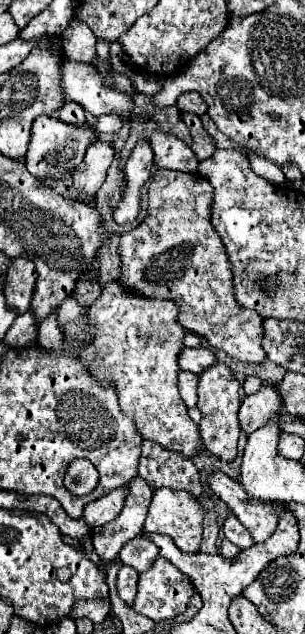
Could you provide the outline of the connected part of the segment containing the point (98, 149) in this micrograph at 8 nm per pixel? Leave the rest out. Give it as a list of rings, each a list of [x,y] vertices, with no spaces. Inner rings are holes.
[[[98,139],[86,149],[80,167],[64,181],[54,181],[54,179],[42,179],[42,181],[46,181],[50,187],[58,189],[60,193],[64,193],[64,197],[70,199],[78,199],[76,191],[86,191],[90,197],[94,197],[106,179],[106,171],[112,159],[114,159],[114,147],[108,141]],[[68,185],[72,185],[72,189],[68,189]]]

